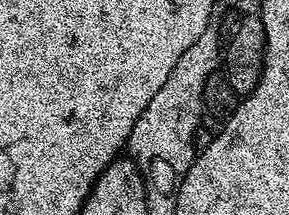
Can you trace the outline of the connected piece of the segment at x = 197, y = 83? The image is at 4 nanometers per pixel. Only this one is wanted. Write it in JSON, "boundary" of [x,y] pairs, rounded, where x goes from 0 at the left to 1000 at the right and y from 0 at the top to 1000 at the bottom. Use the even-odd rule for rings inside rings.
{"boundary":[[[723,126],[696,181],[612,274],[612,312],[585,330],[585,367],[571,367],[557,423],[543,423],[543,442],[516,460],[516,498],[488,516],[436,670],[446,712],[606,712],[606,860],[616,879],[682,726],[675,614],[689,600],[689,540],[702,544],[709,526],[702,423],[720,409],[727,377],[716,372],[754,284],[761,298],[765,191],[758,209],[754,163]]]}

